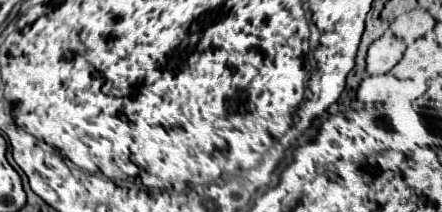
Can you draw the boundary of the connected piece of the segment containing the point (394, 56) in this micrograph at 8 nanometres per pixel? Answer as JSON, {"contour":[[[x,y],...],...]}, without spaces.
{"contour":[[[386,31],[378,41],[374,41],[368,49],[366,57],[366,75],[382,75],[388,73],[404,55],[406,45],[396,41],[396,37]]]}

